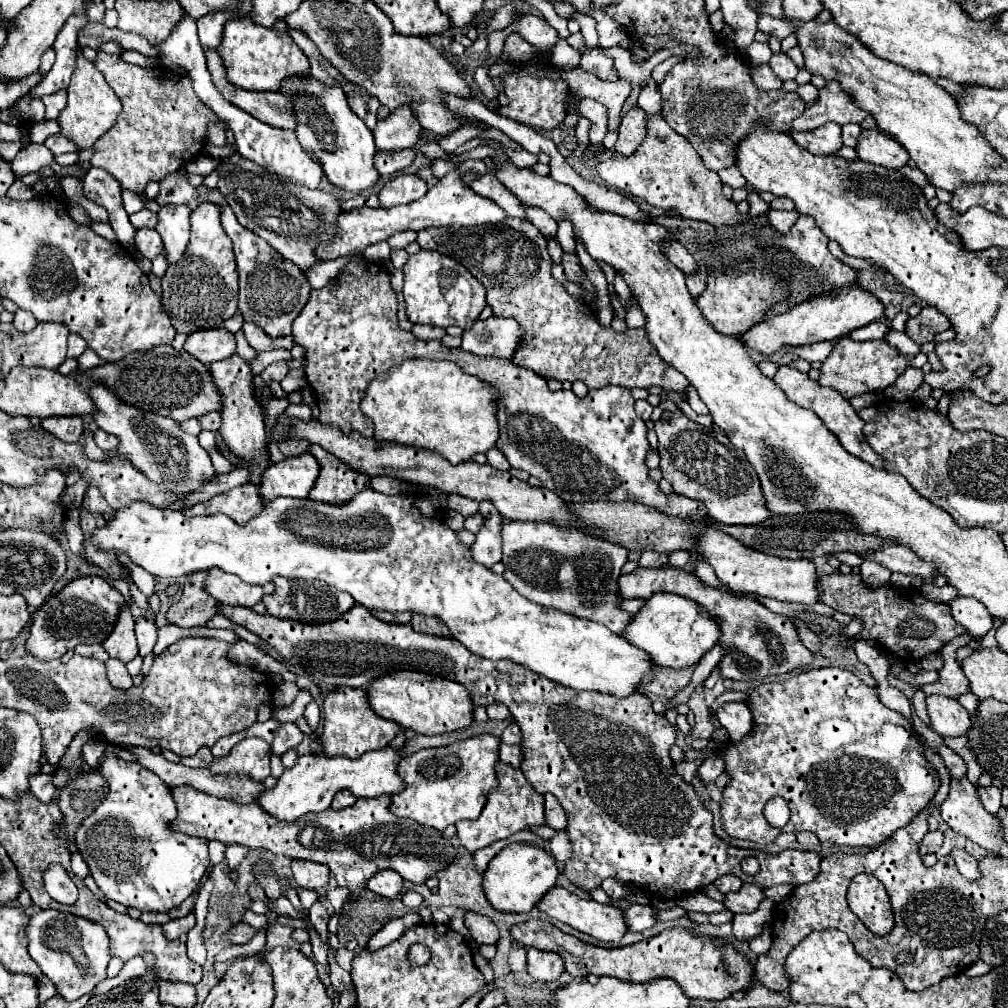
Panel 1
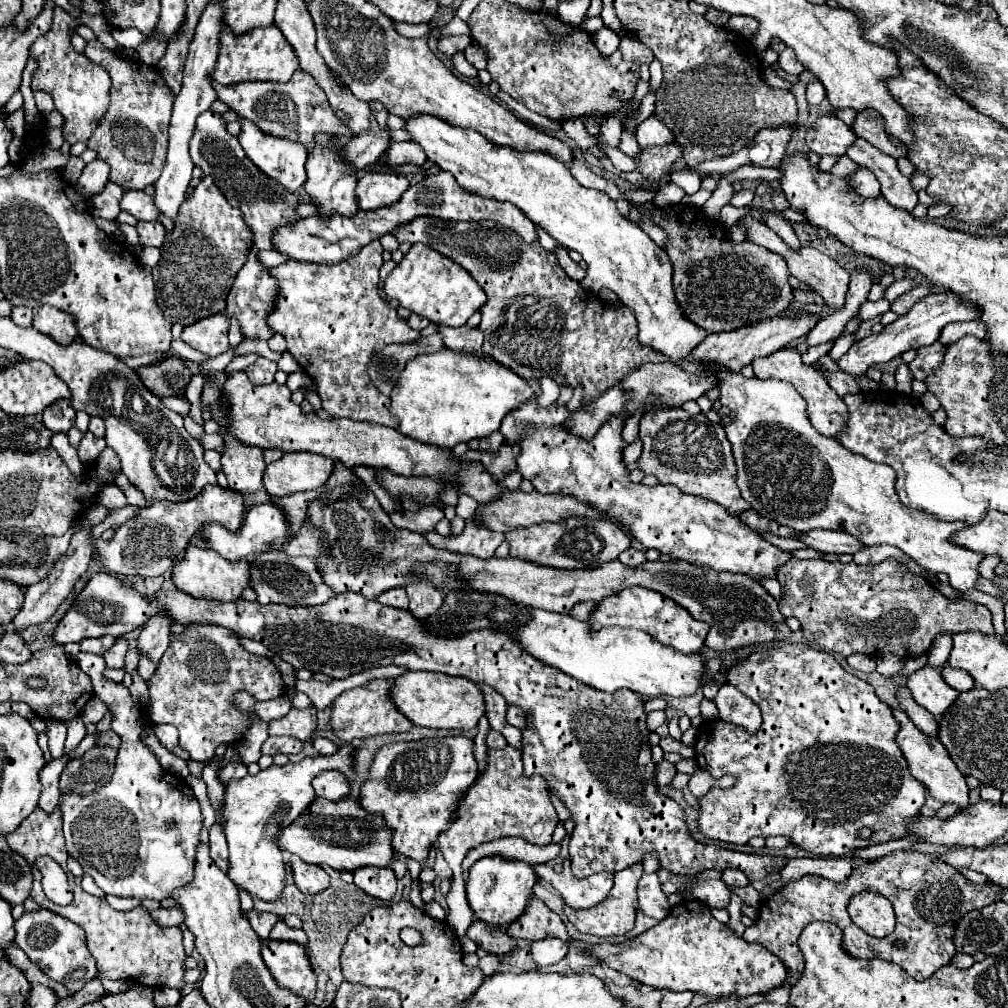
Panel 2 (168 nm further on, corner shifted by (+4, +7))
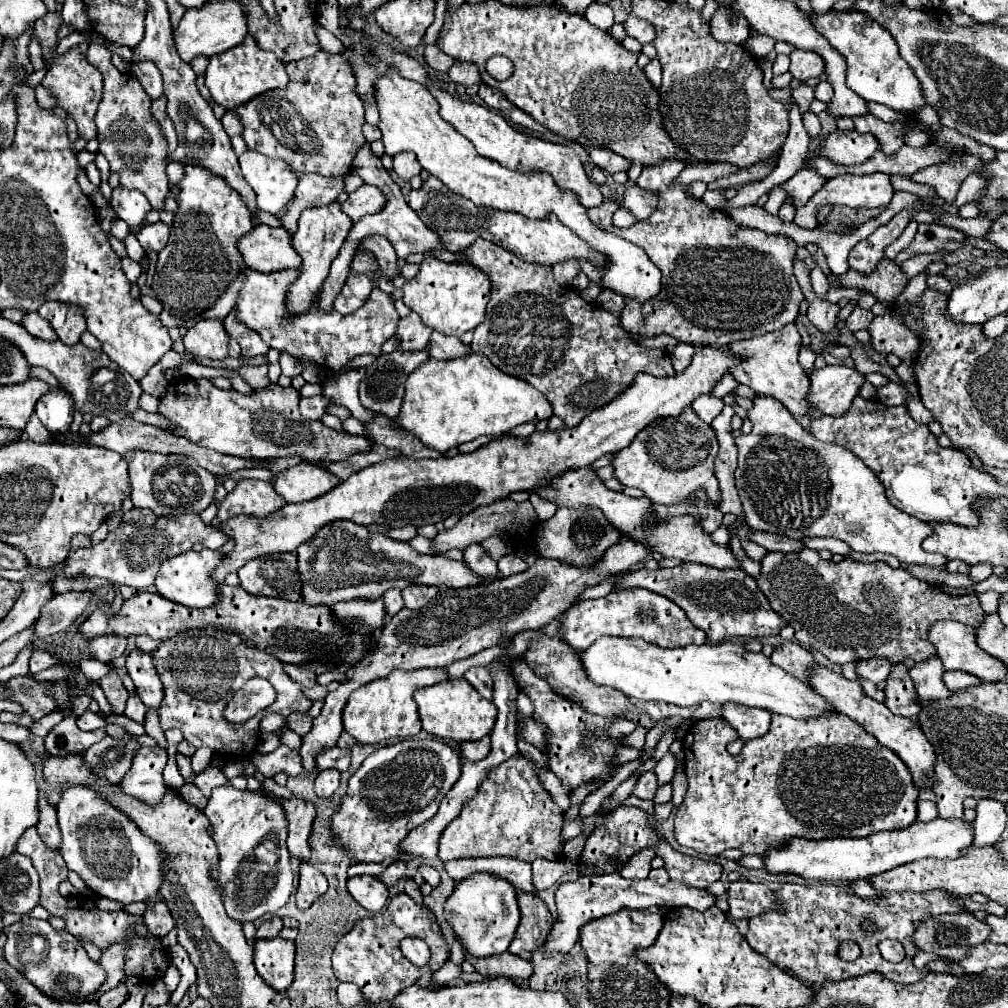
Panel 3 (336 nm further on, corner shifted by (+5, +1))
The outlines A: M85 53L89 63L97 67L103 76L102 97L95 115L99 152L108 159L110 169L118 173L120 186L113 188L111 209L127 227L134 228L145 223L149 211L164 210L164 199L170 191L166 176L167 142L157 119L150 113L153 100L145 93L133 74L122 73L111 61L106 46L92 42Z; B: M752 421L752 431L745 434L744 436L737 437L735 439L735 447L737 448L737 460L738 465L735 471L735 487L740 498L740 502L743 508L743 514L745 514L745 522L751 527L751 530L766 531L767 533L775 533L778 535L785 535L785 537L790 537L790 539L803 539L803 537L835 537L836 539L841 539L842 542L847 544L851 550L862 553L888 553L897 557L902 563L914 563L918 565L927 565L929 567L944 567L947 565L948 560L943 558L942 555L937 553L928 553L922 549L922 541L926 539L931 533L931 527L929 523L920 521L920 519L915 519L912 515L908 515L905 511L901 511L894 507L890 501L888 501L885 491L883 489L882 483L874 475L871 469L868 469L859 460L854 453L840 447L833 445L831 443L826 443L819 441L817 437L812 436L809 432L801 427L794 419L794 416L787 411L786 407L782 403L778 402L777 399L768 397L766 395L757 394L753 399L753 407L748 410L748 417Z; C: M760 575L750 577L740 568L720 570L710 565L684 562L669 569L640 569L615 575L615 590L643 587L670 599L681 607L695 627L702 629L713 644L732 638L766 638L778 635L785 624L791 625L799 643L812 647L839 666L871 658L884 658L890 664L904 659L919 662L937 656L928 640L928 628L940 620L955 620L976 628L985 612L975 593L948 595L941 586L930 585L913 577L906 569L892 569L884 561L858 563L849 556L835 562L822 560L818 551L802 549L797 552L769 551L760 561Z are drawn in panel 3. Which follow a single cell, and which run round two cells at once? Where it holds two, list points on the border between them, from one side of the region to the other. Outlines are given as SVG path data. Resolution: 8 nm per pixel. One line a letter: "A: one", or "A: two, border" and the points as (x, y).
A: two, border (120, 186), (138, 190), (148, 200), (151, 208)
B: one
C: two, border (755, 578), (755, 585), (769, 602), (769, 606), (785, 623)

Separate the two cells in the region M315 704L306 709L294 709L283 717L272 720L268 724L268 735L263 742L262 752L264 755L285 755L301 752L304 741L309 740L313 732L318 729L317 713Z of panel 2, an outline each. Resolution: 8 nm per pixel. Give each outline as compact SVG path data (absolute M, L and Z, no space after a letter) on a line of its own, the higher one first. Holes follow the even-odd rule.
M315 704L306 709L294 709L283 717L272 720L268 724L270 736L292 736L299 738L301 742L309 740L313 732L318 729L317 713Z
M269 736L263 742L262 752L264 755L277 755L284 753L285 755L297 754L301 752L303 742L299 738L292 736Z

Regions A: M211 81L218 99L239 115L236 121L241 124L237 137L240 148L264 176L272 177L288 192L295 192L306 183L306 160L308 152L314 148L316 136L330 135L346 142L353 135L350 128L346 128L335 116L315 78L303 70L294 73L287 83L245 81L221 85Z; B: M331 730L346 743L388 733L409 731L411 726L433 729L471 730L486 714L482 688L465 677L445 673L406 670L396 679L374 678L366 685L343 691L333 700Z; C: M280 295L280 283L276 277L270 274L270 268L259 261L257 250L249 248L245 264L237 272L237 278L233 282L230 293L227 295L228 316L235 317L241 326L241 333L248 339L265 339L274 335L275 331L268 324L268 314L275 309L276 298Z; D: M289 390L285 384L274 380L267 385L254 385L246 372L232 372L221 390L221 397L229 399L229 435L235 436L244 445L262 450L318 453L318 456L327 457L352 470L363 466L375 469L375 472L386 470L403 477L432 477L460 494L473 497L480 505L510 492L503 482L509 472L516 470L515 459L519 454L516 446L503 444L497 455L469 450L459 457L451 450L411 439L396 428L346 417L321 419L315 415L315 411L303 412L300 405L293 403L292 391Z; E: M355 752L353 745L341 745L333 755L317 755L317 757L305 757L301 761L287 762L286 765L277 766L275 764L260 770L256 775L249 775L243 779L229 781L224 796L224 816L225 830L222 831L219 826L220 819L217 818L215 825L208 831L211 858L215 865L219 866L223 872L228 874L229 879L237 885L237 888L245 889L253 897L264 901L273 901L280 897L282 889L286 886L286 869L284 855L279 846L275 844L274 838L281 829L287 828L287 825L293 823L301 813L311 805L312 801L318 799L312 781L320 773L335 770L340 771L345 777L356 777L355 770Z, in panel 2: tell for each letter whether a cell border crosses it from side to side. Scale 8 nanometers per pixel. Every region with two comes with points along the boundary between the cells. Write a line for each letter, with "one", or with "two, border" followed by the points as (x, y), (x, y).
A: two, border (239, 116), (250, 120), (261, 131), (299, 142), (308, 151)
B: two, border (393, 680), (388, 691), (389, 700), (412, 725)
C: one
D: two, border (459, 457), (466, 460), (479, 461), (502, 483)
E: two, border (224, 831), (223, 834), (228, 848), (228, 873)

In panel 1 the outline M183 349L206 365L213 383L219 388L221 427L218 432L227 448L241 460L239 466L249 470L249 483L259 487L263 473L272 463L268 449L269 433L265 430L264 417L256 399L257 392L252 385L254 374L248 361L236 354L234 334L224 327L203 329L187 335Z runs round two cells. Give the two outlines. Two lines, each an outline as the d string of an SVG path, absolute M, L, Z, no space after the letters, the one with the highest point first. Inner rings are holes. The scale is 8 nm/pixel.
M224 327L203 329L187 335L183 349L203 365L227 360L236 353L234 334Z
M236 353L227 360L206 365L206 368L216 388L220 390L221 427L218 432L227 444L227 448L241 460L239 466L249 470L251 474L248 478L249 483L259 487L263 473L272 461L268 449L269 433L265 430L264 417L256 399L257 392L252 385L254 374L250 370L248 361Z

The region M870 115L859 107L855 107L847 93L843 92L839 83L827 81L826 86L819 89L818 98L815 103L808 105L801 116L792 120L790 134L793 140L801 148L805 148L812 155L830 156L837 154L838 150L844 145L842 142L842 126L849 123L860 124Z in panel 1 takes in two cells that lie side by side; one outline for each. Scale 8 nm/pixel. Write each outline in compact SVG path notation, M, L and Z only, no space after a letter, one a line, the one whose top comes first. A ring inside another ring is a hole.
M827 81L826 86L819 89L816 102L808 105L801 116L792 120L789 132L815 131L825 123L836 123L841 127L849 123L860 124L869 117L868 113L851 103L839 83Z
M825 123L815 131L794 132L793 140L812 155L830 156L837 154L844 145L842 127L836 123Z

